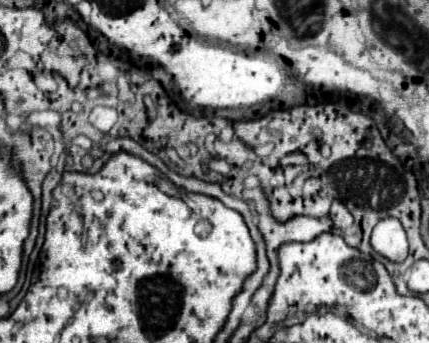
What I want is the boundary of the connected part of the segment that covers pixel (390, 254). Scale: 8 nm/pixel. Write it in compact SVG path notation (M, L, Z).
M383 218L373 228L371 234L371 246L377 254L385 256L391 262L403 262L409 252L407 234L399 220L395 218Z

